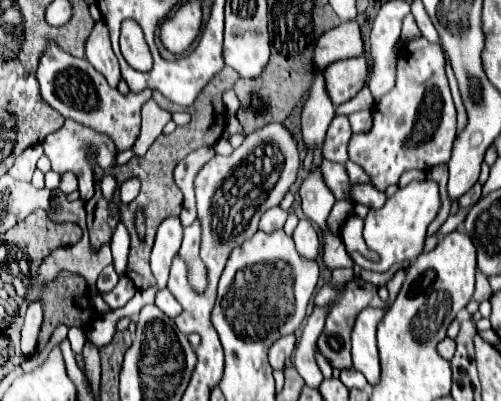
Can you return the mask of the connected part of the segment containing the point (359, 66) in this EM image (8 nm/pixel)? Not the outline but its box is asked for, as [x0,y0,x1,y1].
[324,56,368,106]

